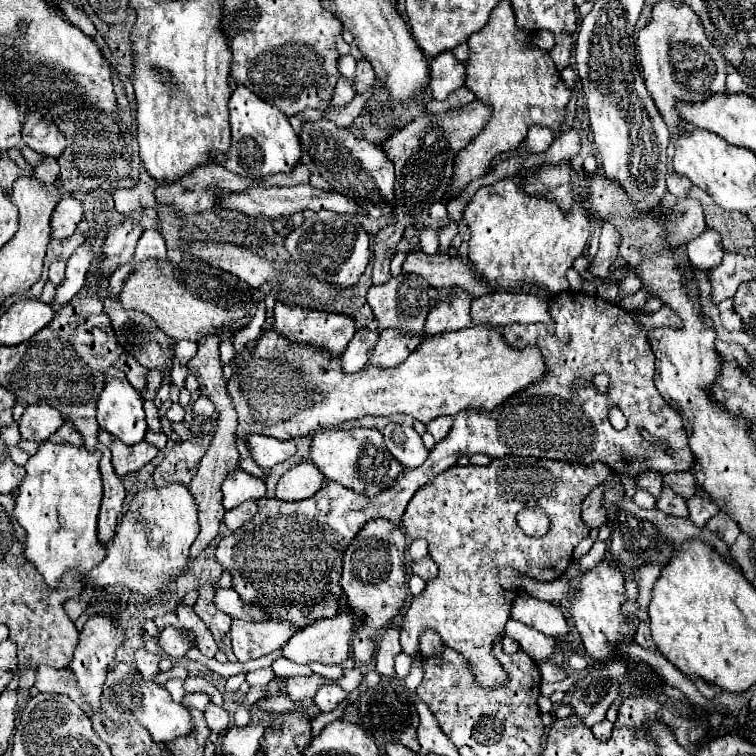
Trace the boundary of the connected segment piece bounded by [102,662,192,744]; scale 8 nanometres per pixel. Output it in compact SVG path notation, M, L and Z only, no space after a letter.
M128 662L116 664L112 670L108 670L108 678L102 692L102 710L110 716L114 722L126 722L134 720L138 724L144 724L144 728L150 732L154 742L172 742L178 736L184 736L192 730L190 714L184 706L178 706L172 702L168 690L164 686L158 686L154 682L144 680L134 672L134 668Z

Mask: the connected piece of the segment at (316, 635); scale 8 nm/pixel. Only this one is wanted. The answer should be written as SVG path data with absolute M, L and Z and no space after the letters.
M338 614L334 618L326 620L316 620L314 624L302 628L302 632L296 632L282 648L280 656L286 660L292 660L296 664L310 664L310 662L320 662L320 664L342 664L346 658L350 658L350 636L354 628L354 616L352 614Z

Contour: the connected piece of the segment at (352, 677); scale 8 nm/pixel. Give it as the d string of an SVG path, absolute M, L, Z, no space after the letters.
M354 668L354 670L344 670L344 676L342 676L340 680L336 680L336 682L338 682L338 686L342 686L346 692L352 692L354 688L360 686L362 674L360 674L358 668Z

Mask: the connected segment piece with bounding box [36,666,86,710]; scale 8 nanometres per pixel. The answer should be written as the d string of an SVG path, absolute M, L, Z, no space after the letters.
M42 666L38 668L36 674L36 688L38 692L58 692L58 694L66 694L70 696L70 700L74 700L82 710L86 708L82 702L82 692L78 690L76 682L74 682L74 674L68 670L58 670L58 668L50 668L50 666Z

